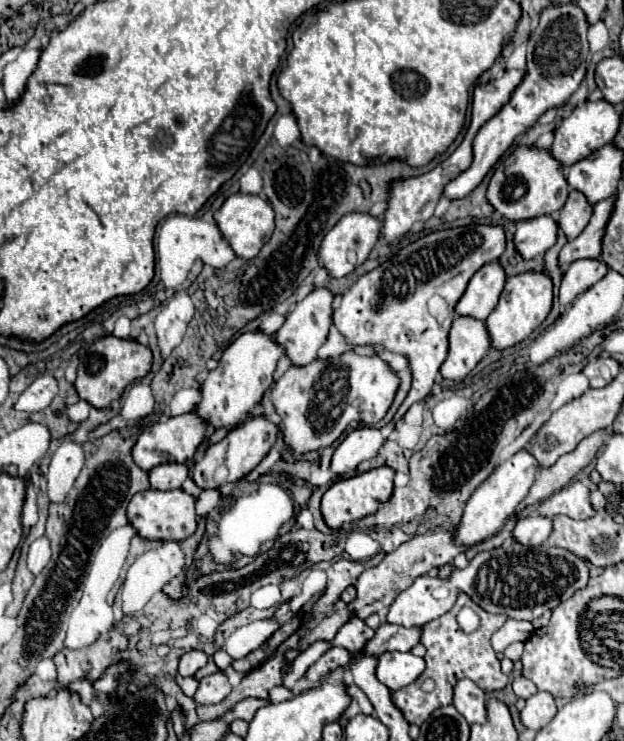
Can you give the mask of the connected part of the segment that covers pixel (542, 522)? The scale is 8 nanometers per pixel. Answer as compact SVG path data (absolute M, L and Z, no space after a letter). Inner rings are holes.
M532 515L532 517L520 517L514 527L514 537L522 545L542 545L548 535L552 533L552 519L544 515Z

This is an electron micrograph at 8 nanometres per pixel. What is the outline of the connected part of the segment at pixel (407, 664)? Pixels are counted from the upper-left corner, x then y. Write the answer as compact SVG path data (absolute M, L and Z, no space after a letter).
M382 653L378 657L378 669L376 677L392 691L398 691L410 683L414 683L426 669L426 663L422 657L416 657L412 653Z

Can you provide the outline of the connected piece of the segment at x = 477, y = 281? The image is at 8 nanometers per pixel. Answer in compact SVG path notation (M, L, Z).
M498 263L484 265L470 279L464 295L456 303L456 313L484 321L496 307L504 283L506 283L506 275Z

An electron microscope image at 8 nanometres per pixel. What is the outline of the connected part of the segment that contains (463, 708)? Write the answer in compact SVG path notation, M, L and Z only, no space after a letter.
M462 679L454 685L452 705L464 715L470 725L486 721L486 693L470 679Z

